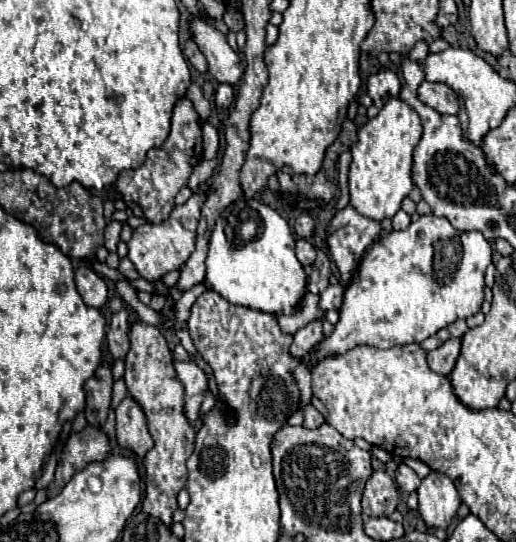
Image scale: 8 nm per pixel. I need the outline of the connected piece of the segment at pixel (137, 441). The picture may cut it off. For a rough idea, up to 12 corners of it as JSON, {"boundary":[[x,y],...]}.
{"boundary":[[132,396],[116,408],[116,438],[144,456],[154,446],[146,414]]}

